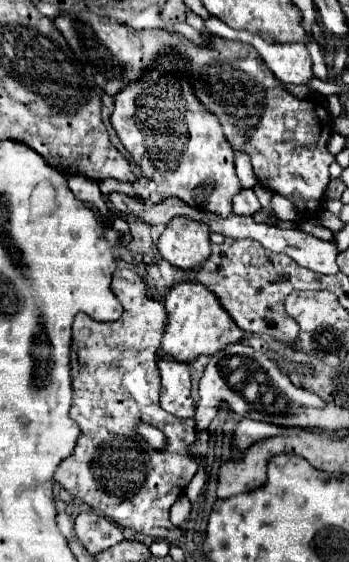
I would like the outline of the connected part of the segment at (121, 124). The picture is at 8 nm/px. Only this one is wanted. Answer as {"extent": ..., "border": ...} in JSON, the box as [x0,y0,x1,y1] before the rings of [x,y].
{"extent":[111,52,243,216],"border":[[[173,52],[157,54],[155,68],[147,68],[139,80],[117,92],[111,124],[143,174],[157,184],[161,196],[177,196],[193,208],[229,216],[233,198],[243,190],[235,172],[233,148],[225,140],[217,116],[193,94],[189,76],[159,70],[165,60],[177,60],[177,56]]]}

